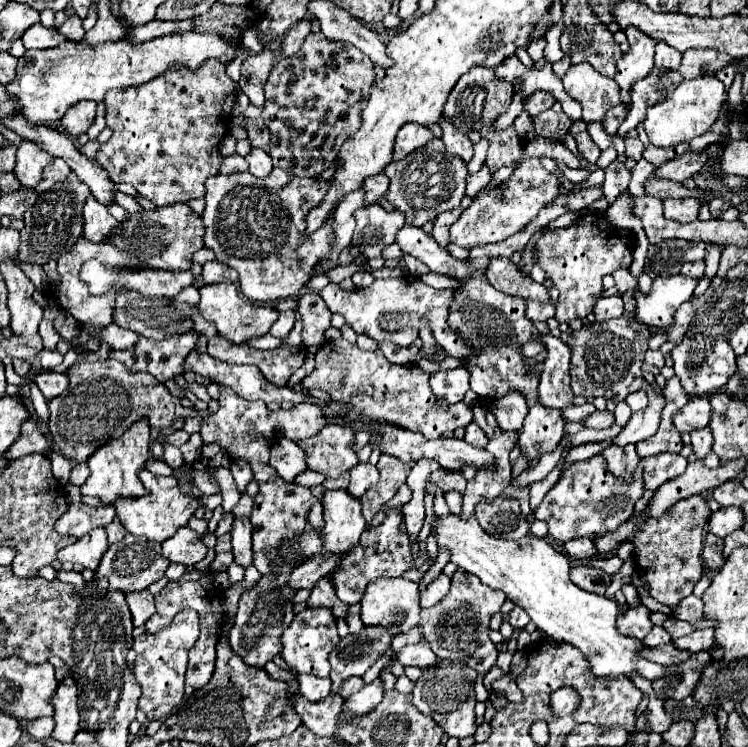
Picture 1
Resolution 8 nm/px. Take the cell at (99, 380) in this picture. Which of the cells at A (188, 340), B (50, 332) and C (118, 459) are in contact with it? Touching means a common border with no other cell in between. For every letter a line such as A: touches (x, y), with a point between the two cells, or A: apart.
A: touches (137, 371)
B: apart
C: touches (120, 435)

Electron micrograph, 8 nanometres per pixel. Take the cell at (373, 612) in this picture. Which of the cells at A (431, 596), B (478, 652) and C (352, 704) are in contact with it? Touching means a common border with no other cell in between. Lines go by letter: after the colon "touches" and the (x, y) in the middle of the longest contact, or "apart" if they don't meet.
A: touches (419, 600)
B: touches (414, 625)
C: apart

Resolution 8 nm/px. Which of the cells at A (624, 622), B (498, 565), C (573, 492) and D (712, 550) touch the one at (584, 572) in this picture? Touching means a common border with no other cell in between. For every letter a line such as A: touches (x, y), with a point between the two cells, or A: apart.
A: apart
B: touches (580, 587)
C: apart
D: apart

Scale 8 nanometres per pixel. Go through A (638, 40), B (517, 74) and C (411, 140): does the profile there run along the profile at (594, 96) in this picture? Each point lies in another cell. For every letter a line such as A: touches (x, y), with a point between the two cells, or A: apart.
A: touches (618, 89)
B: touches (572, 98)
C: apart

